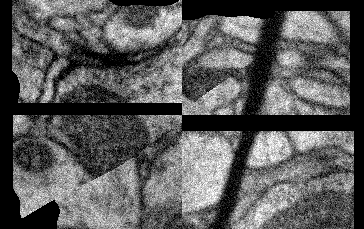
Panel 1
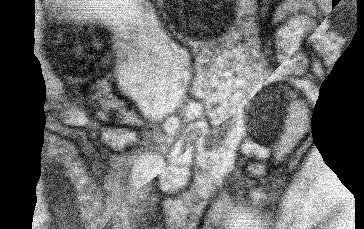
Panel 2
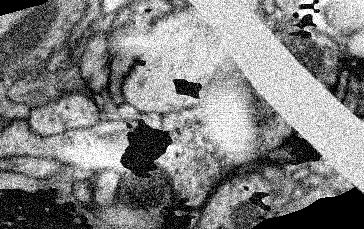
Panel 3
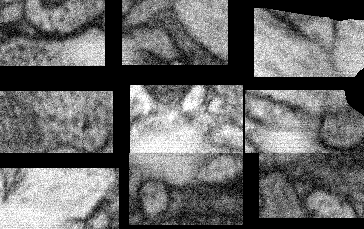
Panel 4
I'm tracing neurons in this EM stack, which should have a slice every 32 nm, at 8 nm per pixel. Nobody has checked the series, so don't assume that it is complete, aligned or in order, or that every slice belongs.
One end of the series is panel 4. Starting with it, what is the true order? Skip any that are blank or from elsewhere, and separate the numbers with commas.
4, 3, 2, 1

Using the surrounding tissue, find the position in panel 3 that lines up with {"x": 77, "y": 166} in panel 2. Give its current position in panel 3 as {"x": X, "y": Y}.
{"x": 54, "y": 37}

